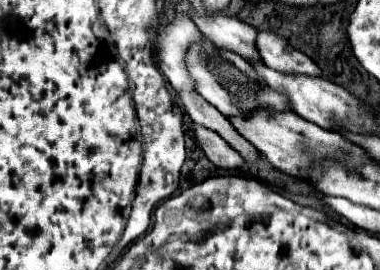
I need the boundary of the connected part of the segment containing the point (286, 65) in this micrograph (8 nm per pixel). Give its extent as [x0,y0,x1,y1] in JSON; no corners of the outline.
[255,31,321,75]

